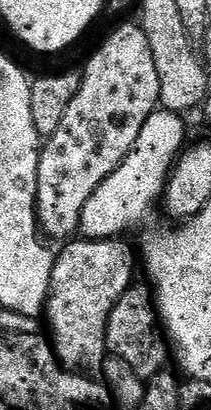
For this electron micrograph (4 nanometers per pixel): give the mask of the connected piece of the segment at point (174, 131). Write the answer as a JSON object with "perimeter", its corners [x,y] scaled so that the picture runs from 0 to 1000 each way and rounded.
{"perimeter":[[[749,268],[678,298],[678,317],[659,317],[659,337],[640,337],[640,356],[621,356],[564,415],[545,415],[545,424],[526,424],[526,434],[507,434],[431,483],[412,483],[393,539],[408,578],[498,585],[588,578],[611,571],[592,566],[659,554],[739,507],[749,515],[782,441],[886,351],[877,302],[858,293],[872,290],[844,276]]]}

